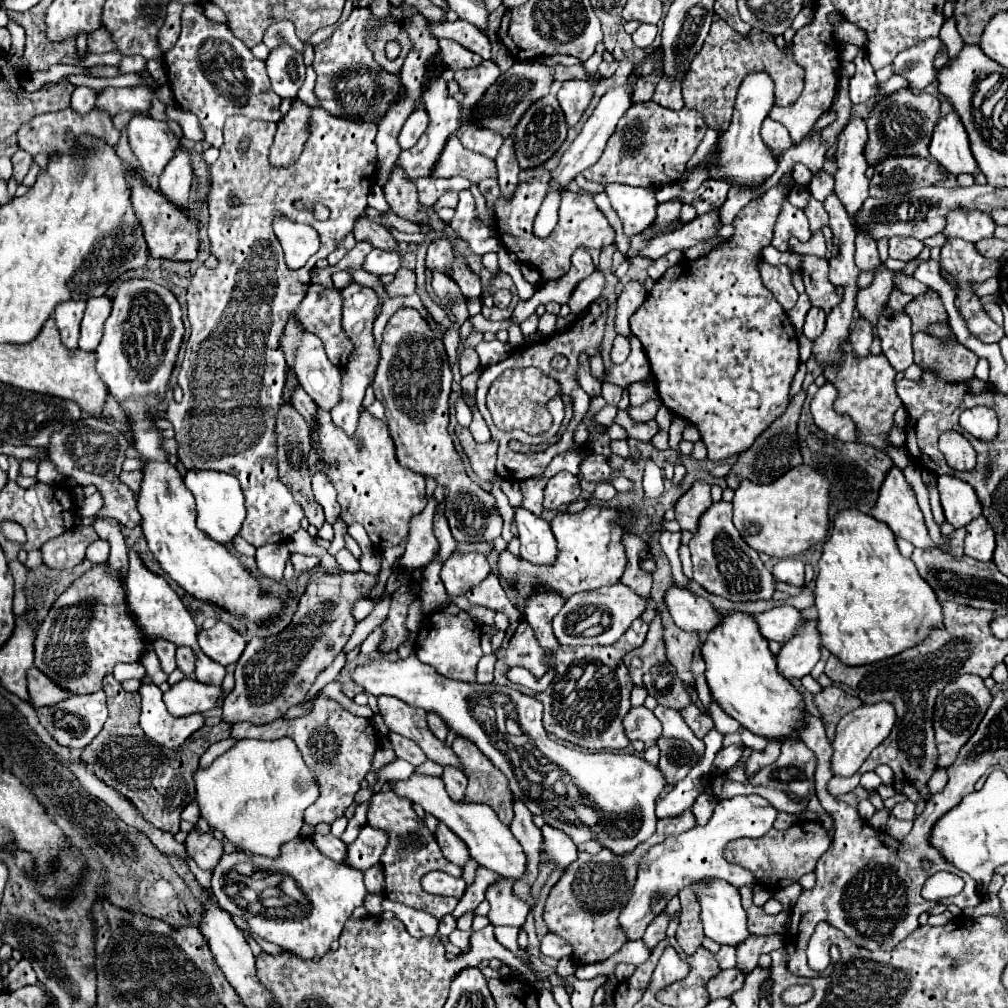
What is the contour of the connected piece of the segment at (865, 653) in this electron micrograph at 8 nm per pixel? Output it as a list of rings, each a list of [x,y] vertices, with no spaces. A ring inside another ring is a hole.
[[[844,509],[836,515],[832,535],[822,547],[818,577],[814,581],[818,607],[818,631],[822,645],[846,665],[866,665],[908,649],[928,635],[930,627],[942,627],[942,609],[936,593],[920,577],[912,559],[900,555],[890,527],[858,509]]]

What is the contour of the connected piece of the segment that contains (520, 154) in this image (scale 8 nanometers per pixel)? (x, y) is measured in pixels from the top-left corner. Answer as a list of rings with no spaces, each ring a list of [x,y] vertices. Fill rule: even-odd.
[[[550,93],[542,99],[538,99],[534,105],[530,105],[530,109],[522,117],[522,121],[512,131],[514,141],[516,141],[516,157],[520,161],[520,169],[536,167],[536,165],[544,163],[546,159],[550,159],[560,149],[562,141],[566,139],[566,129],[568,129],[568,125],[564,121],[564,115],[562,115],[556,95]]]

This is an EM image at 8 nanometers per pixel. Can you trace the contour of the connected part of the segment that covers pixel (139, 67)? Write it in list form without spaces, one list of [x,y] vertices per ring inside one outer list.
[[[130,55],[130,57],[124,57],[122,63],[120,63],[120,71],[122,73],[140,73],[140,71],[146,71],[146,59],[142,55]]]

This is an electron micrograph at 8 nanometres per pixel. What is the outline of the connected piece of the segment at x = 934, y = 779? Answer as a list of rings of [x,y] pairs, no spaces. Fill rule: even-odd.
[[[936,771],[936,773],[930,777],[930,781],[928,781],[930,793],[932,793],[932,795],[934,795],[934,793],[940,793],[940,791],[946,787],[946,781],[948,781],[946,773],[944,773],[944,771]]]

